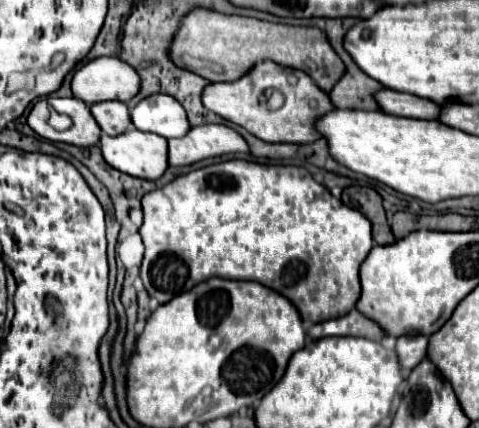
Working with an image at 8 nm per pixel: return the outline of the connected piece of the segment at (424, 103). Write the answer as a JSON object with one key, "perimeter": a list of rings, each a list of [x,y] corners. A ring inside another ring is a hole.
{"perimeter":[[[381,89],[375,93],[375,101],[377,105],[389,113],[389,115],[397,115],[397,117],[413,117],[413,119],[435,119],[435,113],[439,113],[439,105],[417,97],[417,95],[409,95],[409,93],[399,93],[393,89]]]}

